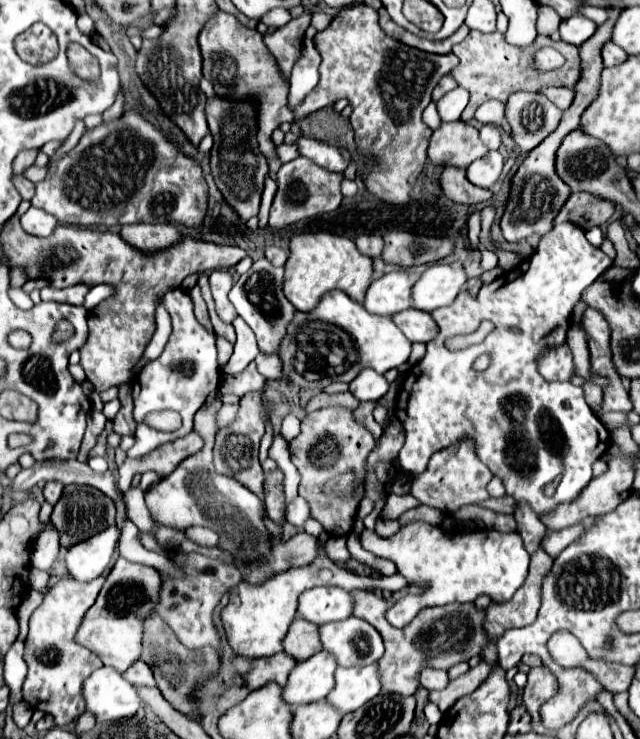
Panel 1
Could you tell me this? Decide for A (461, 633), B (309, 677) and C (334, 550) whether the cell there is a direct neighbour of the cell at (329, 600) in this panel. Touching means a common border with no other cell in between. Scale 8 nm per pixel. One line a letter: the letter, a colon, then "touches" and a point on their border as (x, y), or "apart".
A: touches (354, 602)
B: apart
C: apart

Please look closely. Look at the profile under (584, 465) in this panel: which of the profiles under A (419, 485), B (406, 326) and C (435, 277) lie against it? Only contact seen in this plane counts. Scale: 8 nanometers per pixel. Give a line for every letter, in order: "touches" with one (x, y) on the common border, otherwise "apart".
A: touches (454, 443)
B: touches (436, 327)
C: touches (448, 305)

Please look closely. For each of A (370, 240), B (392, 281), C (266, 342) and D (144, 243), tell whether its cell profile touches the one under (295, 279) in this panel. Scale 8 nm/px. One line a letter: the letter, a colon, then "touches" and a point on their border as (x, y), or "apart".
A: touches (360, 251)
B: touches (365, 291)
C: touches (284, 293)
D: apart

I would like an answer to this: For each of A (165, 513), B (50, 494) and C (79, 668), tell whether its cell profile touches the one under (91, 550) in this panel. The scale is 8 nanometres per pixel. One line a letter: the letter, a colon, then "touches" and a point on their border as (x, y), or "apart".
A: apart
B: apart
C: touches (84, 581)

